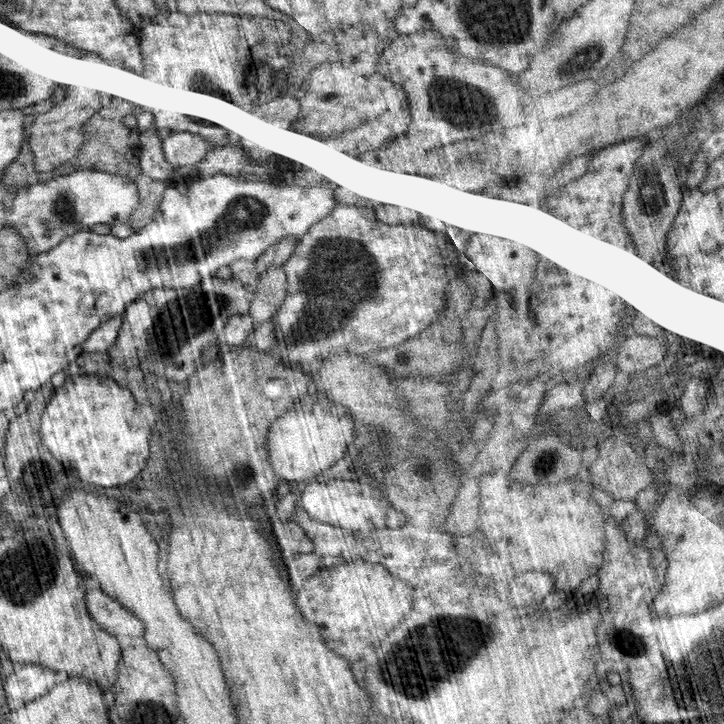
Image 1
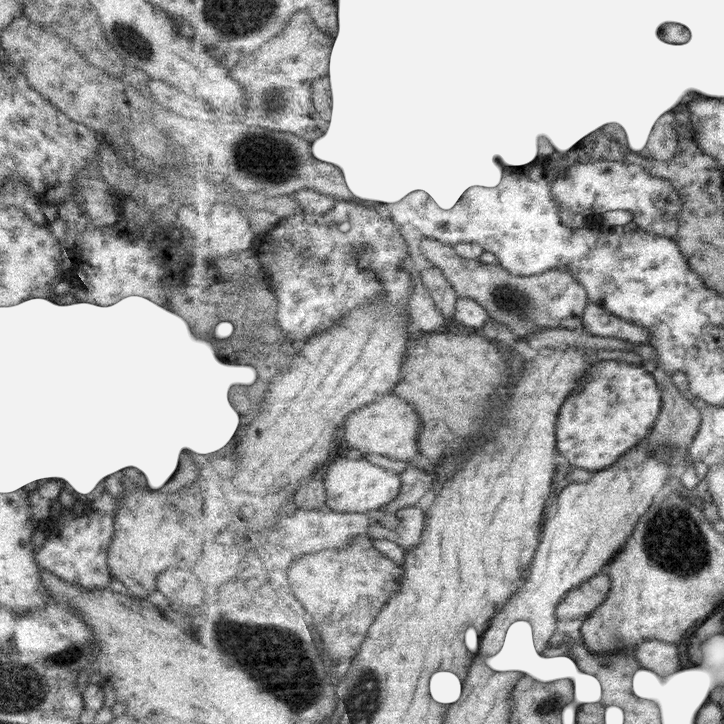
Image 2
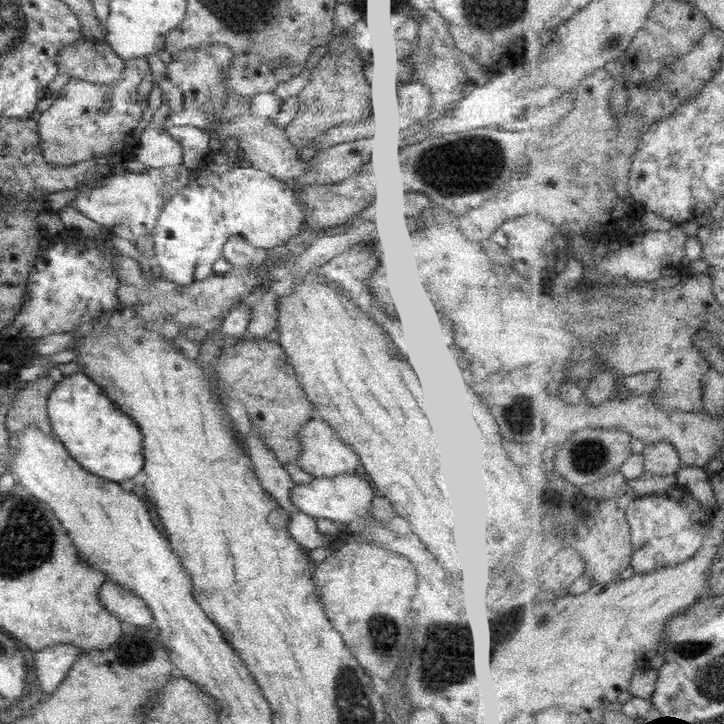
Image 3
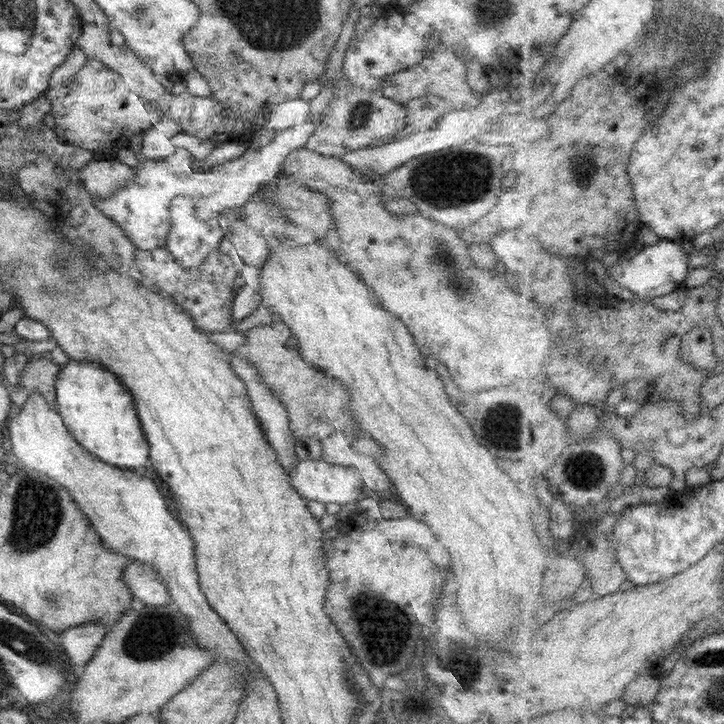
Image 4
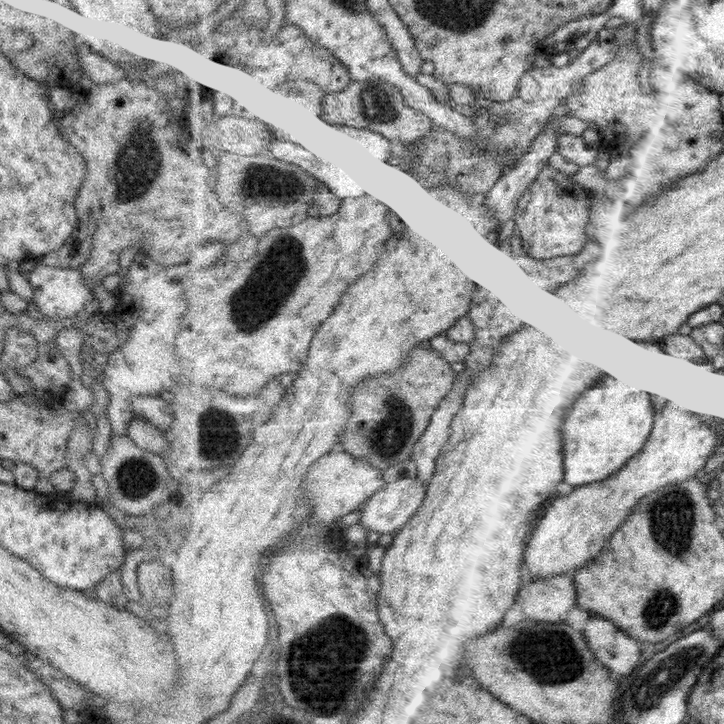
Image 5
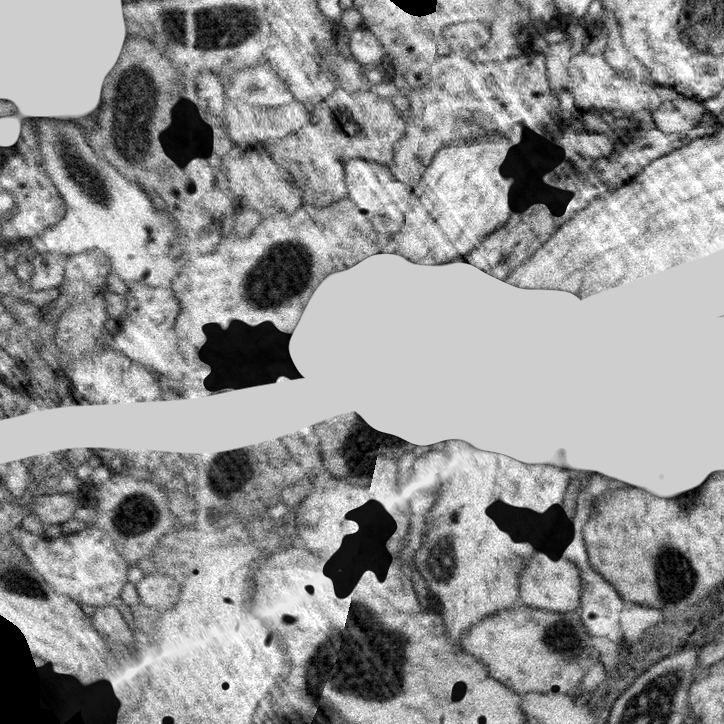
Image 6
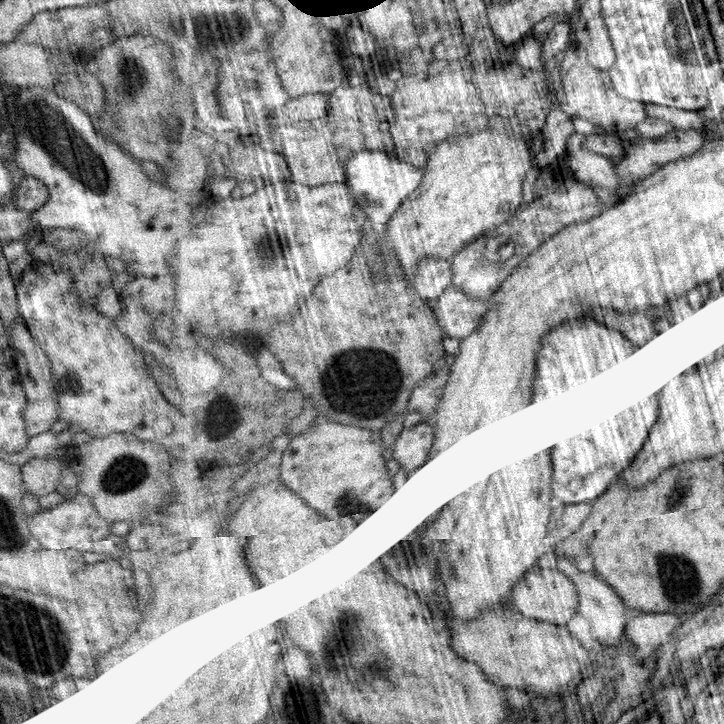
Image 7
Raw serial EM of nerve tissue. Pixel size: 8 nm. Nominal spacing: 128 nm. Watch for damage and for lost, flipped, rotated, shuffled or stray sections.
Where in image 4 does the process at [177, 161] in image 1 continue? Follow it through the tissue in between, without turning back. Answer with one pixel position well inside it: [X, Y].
[157, 143]

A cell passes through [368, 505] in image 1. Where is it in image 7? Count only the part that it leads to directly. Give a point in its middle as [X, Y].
[411, 451]

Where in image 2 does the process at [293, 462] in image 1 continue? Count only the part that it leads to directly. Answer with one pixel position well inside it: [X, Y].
[390, 428]

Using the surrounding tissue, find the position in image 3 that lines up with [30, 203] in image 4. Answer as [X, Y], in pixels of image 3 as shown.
[30, 215]

